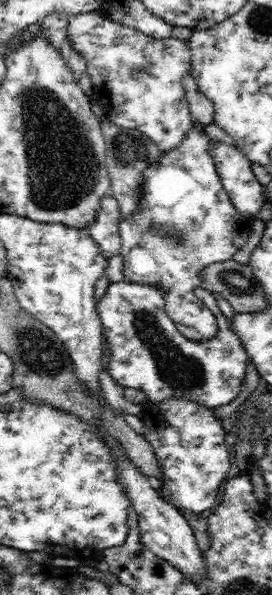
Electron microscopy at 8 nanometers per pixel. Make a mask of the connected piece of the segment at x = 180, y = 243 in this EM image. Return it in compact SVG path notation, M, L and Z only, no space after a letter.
M193 121L178 148L162 151L162 154L144 169L139 209L130 216L121 217L119 224L119 254L123 258L123 275L126 281L136 285L162 287L168 318L184 338L196 341L210 340L217 333L217 318L214 313L194 295L194 290L203 286L204 268L232 259L246 244L252 230L250 220L234 207L228 196L212 162L212 150L212 138L204 131L200 122Z

